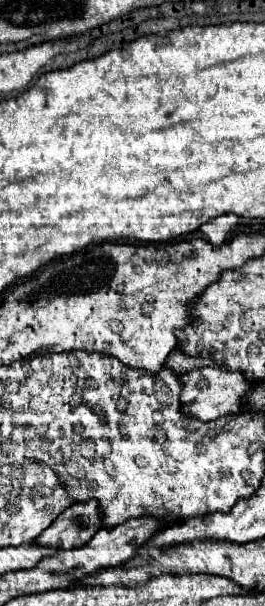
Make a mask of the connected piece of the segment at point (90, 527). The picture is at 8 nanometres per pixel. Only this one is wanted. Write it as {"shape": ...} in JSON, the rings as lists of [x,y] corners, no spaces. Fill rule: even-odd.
{"shape":[[[96,501],[76,503],[62,511],[54,523],[38,535],[38,543],[54,549],[82,547],[100,529],[100,507]]]}

